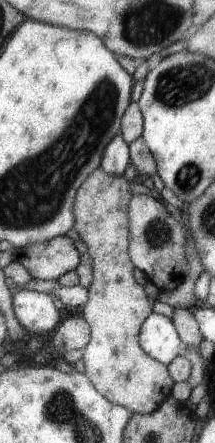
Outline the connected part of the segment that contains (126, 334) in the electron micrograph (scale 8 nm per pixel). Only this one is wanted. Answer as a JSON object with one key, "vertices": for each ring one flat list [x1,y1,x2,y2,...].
{"vertices":[[101,167,96,168,77,192,73,226,86,243,93,261,93,280,87,287,88,299,82,311,92,329,92,339,83,348,85,373,111,402,126,406,134,414,147,414,171,396,175,381,168,366,150,357,140,342,141,329,152,315,152,301,132,275,130,182,124,174,115,176]]}

